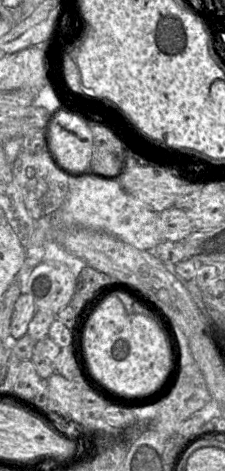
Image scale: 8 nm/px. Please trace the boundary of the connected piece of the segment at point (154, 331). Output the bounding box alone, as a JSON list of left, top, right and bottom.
[84,293,179,396]

